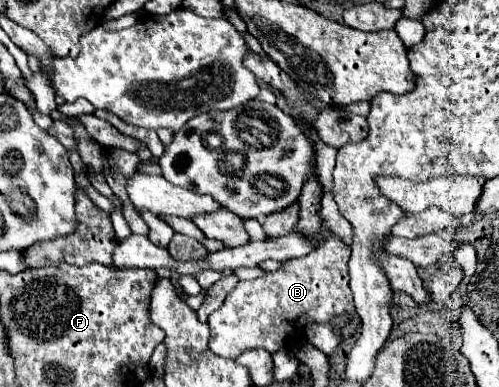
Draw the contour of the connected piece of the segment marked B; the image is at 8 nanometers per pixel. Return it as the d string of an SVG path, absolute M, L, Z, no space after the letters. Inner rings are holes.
M330 235L326 241L322 241L322 245L318 245L318 249L314 249L314 253L306 255L306 257L298 257L298 259L288 259L282 263L280 269L276 271L268 271L266 275L258 277L258 279L250 279L250 281L238 281L238 285L234 287L234 291L230 291L222 303L220 309L216 309L210 317L208 317L208 325L212 331L212 339L210 339L210 347L214 349L214 353L218 353L220 357L238 357L240 353L248 351L248 349L256 349L262 347L270 353L276 353L280 349L286 347L286 343L296 337L302 335L304 327L308 327L310 323L324 323L328 325L334 333L340 335L340 339L348 339L356 333L358 325L360 325L360 317L356 313L354 307L354 299L352 299L352 291L350 291L350 275L348 275L348 259L350 259L350 249L342 243L340 237ZM346 315L344 325L332 325L334 317L342 317Z

